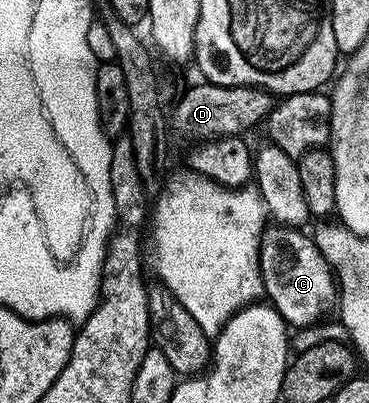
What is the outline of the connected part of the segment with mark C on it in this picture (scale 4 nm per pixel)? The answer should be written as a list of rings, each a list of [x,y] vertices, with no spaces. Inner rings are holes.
[[[268,225],[265,226],[264,231],[260,234],[260,276],[264,282],[264,295],[266,296],[267,302],[271,306],[275,307],[276,312],[284,318],[285,323],[291,325],[293,328],[299,329],[303,327],[311,327],[315,324],[317,320],[321,318],[320,314],[327,309],[328,306],[333,306],[334,300],[338,295],[337,281],[334,278],[333,270],[328,266],[328,263],[323,259],[322,253],[316,248],[315,241],[312,237],[307,234],[304,236],[305,232],[303,230],[297,229],[295,227],[286,227],[283,225]]]

